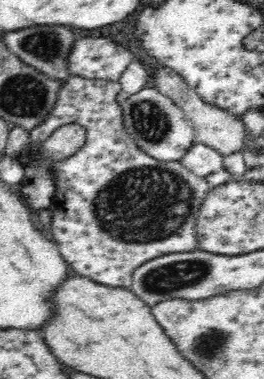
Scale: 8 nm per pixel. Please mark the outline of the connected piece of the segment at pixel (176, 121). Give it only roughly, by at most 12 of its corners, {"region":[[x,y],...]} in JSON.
{"region":[[157,88],[121,104],[130,138],[159,161],[181,161],[192,123]]}

